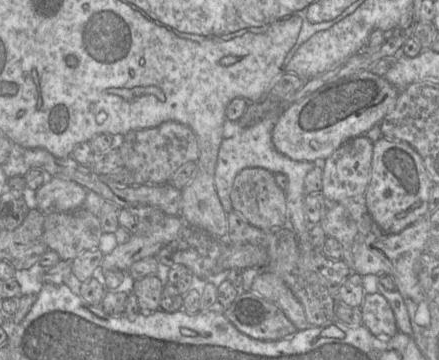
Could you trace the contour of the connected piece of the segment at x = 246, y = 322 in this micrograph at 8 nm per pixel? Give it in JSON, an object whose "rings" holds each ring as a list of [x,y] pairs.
{"rings":[[[251,290],[239,291],[223,313],[240,332],[259,340],[279,340],[297,331],[277,305]]]}

